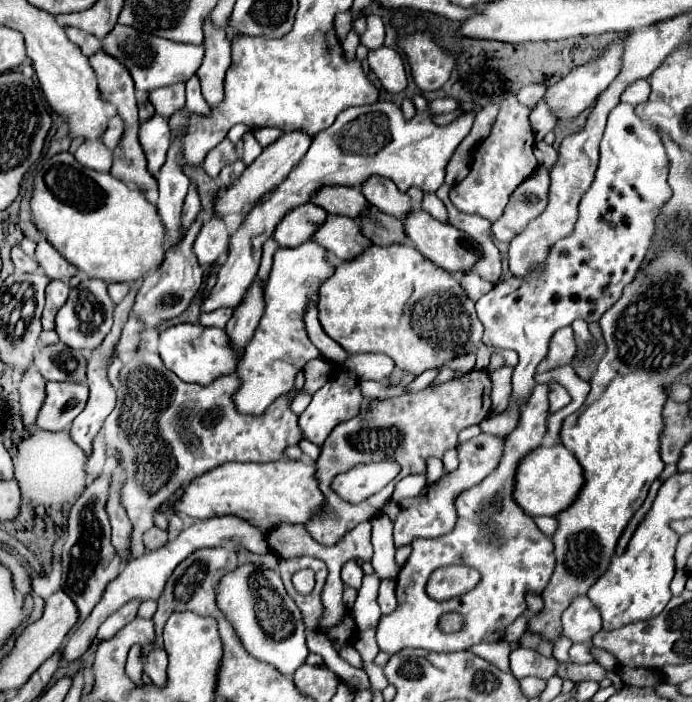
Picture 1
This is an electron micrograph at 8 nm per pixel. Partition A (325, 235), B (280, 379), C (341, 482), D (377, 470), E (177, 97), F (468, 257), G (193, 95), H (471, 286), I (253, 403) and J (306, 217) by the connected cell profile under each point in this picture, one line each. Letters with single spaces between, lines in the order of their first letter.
A
B I
C D
E
F
G
H
J

